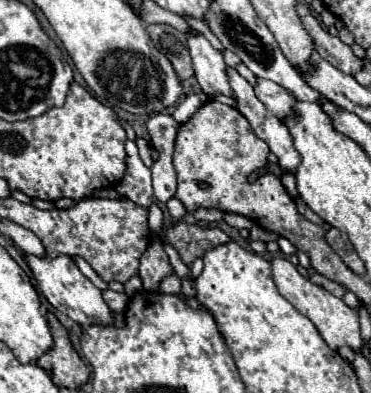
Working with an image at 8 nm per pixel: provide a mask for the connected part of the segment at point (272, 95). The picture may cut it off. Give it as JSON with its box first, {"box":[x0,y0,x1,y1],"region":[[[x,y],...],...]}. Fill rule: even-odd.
{"box":[254,79,298,119],"region":[[[258,79],[254,91],[258,93],[258,99],[270,109],[270,113],[278,115],[280,119],[294,117],[294,105],[298,101],[284,87],[280,87],[280,85],[276,85],[274,81],[268,81],[268,79]]]}

